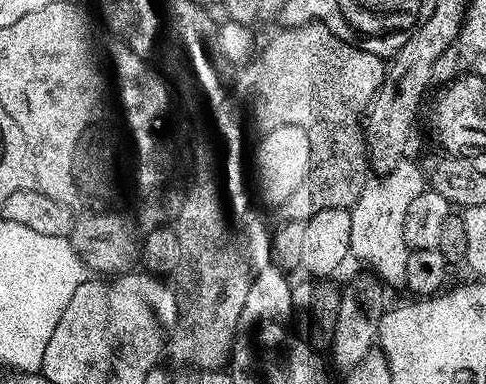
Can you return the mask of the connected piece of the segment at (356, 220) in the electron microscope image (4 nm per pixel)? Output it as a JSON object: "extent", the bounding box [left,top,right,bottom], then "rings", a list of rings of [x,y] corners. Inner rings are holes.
{"extent":[349,159,426,286],"rings":[[[402,159],[392,173],[371,178],[360,193],[360,197],[349,208],[352,217],[351,256],[369,267],[387,286],[404,285],[404,267],[410,248],[404,240],[404,220],[408,207],[426,189],[423,168],[412,161]]]}

